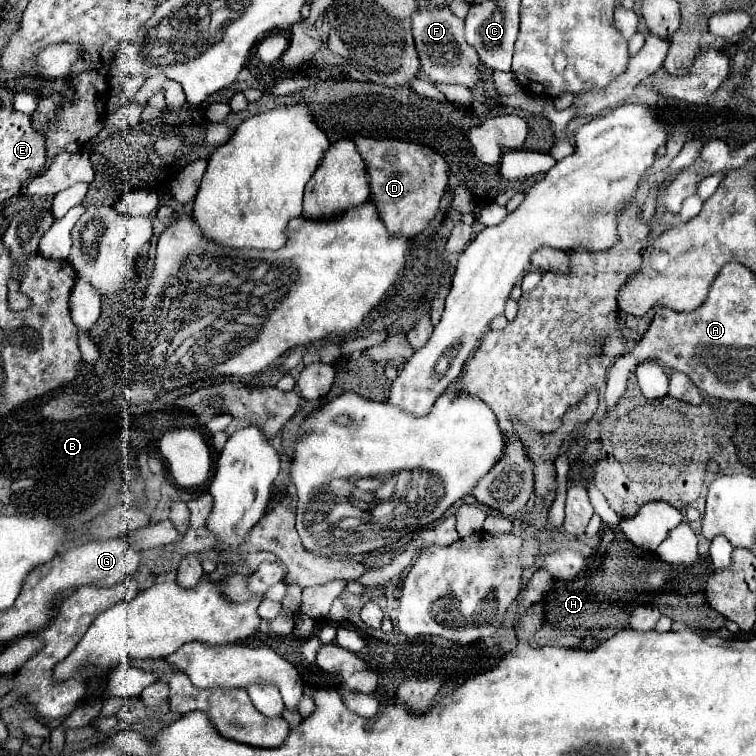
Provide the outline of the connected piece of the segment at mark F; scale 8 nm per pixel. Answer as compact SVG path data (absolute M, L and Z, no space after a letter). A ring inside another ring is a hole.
M418 7L412 15L412 35L416 41L416 51L420 55L422 71L428 75L428 79L438 83L454 83L464 87L474 87L474 83L480 77L478 71L478 53L474 47L470 47L464 39L464 19L458 19L450 7L440 9L426 9Z

